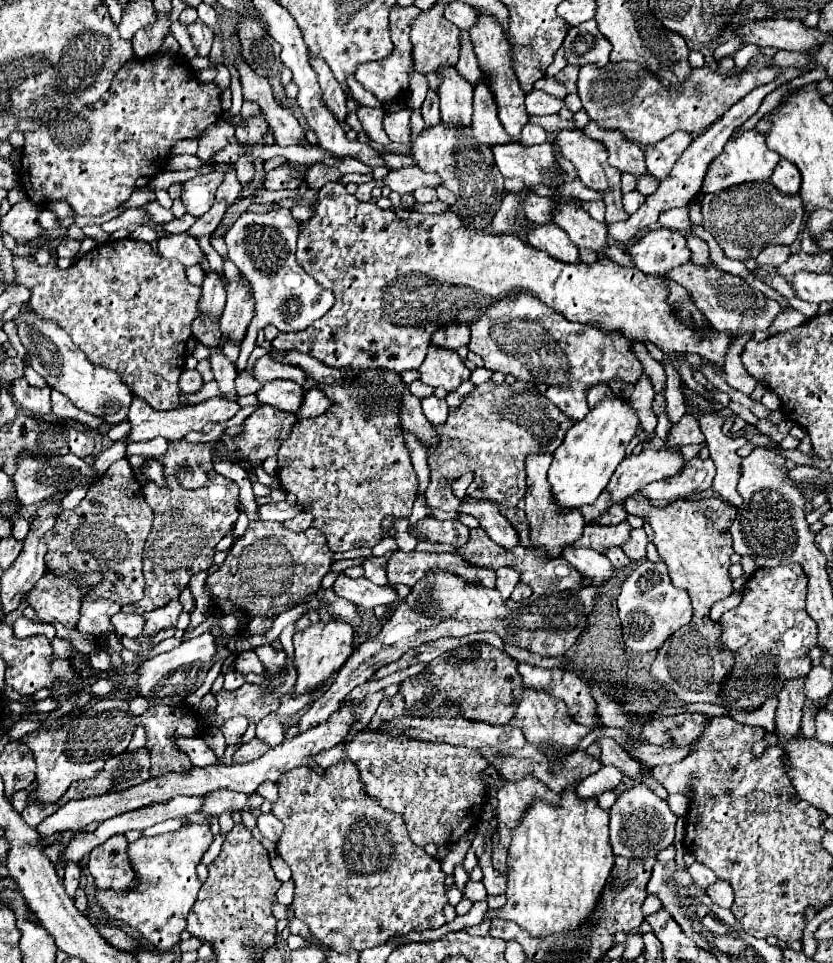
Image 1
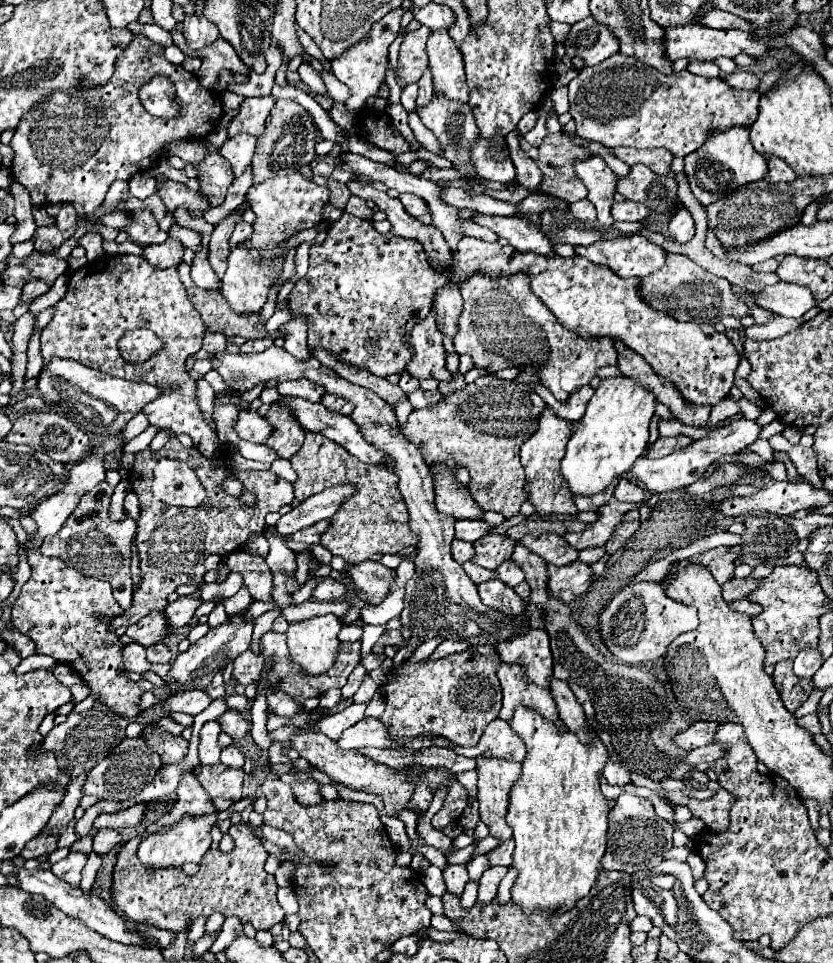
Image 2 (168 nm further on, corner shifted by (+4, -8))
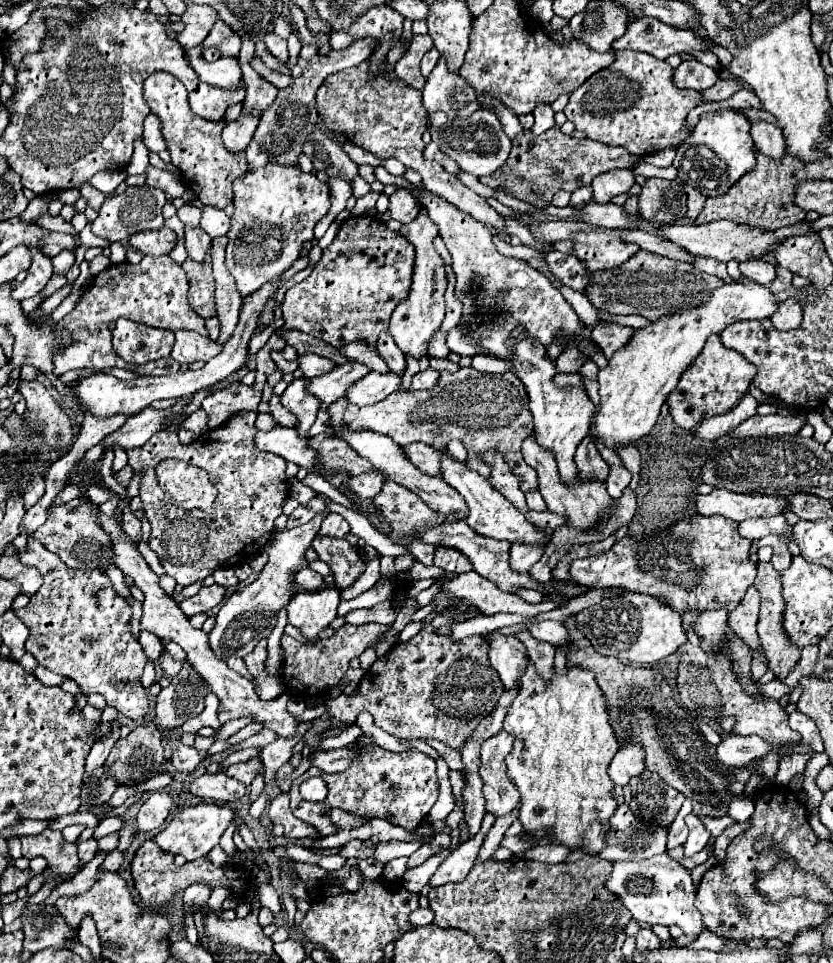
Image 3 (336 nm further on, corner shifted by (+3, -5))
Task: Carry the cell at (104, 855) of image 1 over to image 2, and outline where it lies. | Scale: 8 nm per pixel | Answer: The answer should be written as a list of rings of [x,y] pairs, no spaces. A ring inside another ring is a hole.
[[[233,824],[229,830],[229,836],[235,840],[235,850],[231,854],[223,854],[221,850],[209,850],[205,858],[199,862],[199,872],[189,876],[181,868],[165,868],[165,870],[153,870],[151,866],[145,866],[137,858],[137,846],[141,844],[141,838],[129,840],[121,852],[117,854],[117,864],[113,872],[113,900],[117,902],[119,910],[125,912],[127,918],[133,922],[145,922],[149,926],[157,926],[161,930],[183,930],[191,924],[191,920],[199,916],[211,916],[213,912],[223,912],[225,916],[237,916],[241,922],[253,922],[257,930],[269,930],[273,924],[279,924],[285,916],[283,908],[277,902],[277,882],[271,874],[263,870],[263,864],[267,860],[267,852],[255,834],[255,828],[249,824]]]

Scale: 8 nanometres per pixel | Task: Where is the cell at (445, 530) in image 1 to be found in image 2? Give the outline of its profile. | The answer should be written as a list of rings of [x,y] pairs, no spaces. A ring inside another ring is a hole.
[[[455,540],[453,542],[453,558],[463,564],[467,560],[471,560],[475,554],[475,548],[469,544],[469,542],[463,542],[463,540]]]

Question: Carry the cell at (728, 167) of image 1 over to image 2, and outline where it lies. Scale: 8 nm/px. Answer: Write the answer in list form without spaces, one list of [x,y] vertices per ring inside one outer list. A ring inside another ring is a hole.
[[[731,126],[729,130],[713,130],[705,144],[685,158],[685,174],[693,196],[703,206],[709,206],[743,184],[763,180],[767,176],[767,160],[753,150],[753,144],[749,142],[749,128]]]

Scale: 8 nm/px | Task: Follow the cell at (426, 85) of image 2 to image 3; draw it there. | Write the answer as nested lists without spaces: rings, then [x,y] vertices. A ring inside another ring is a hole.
[[[432,49],[432,51],[428,51],[428,53],[422,57],[422,75],[424,75],[424,77],[430,75],[430,71],[434,69],[434,65],[436,65],[438,59],[440,59],[438,49]]]

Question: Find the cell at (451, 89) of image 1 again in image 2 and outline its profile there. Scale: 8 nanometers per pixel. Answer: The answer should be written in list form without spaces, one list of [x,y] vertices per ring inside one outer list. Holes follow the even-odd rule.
[[[433,30],[427,40],[429,66],[433,72],[435,92],[445,94],[449,100],[469,100],[465,86],[463,56],[447,30]]]

